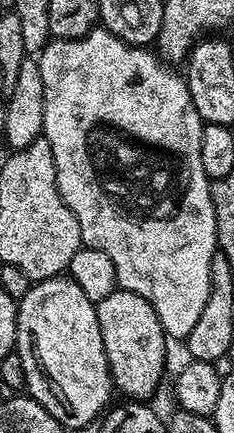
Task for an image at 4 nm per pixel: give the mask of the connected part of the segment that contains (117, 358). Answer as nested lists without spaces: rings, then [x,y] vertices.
[[[117,288],[112,295],[108,295],[108,299],[97,302],[96,308],[113,388],[117,392],[119,389],[123,398],[145,402],[162,381],[168,344],[160,319],[156,311],[152,311],[152,303],[132,291]]]

